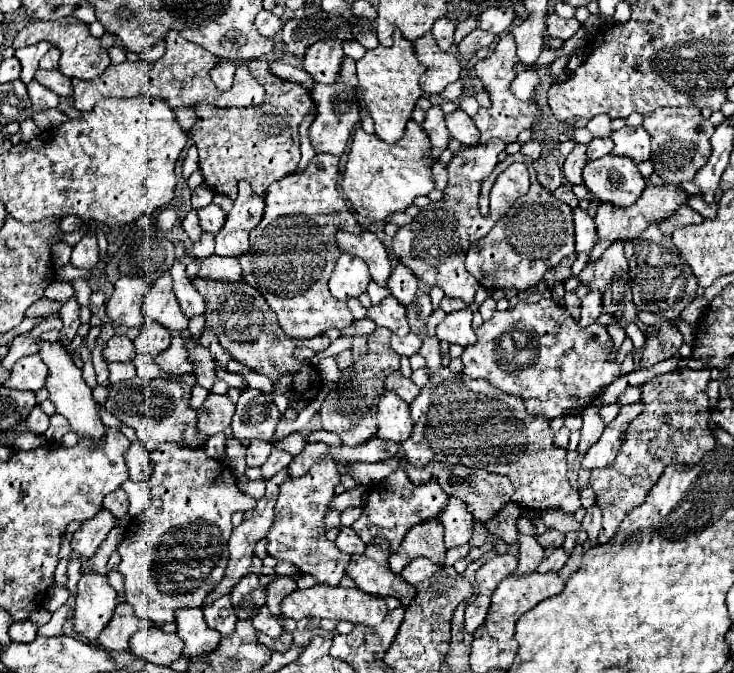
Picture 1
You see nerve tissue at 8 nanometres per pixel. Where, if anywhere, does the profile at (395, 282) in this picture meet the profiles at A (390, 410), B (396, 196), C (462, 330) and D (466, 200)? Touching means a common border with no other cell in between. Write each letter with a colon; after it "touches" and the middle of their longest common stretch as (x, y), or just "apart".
A: apart
B: apart
C: apart
D: touches (411, 270)

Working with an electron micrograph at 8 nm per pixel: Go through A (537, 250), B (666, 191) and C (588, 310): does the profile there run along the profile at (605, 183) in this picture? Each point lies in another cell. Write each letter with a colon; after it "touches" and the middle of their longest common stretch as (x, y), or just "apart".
A: apart
B: touches (623, 206)
C: apart

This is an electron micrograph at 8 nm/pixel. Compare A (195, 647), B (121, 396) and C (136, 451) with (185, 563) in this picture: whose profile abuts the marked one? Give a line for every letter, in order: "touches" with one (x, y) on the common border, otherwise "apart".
A: touches (184, 608)
B: touches (176, 444)
C: touches (152, 467)

